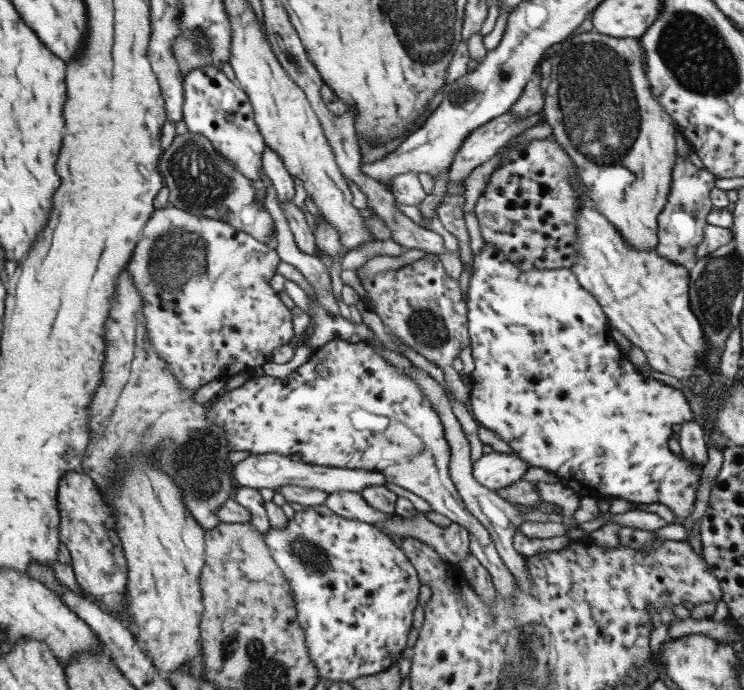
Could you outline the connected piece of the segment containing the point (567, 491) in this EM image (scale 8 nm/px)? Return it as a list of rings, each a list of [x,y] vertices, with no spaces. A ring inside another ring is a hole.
[[[544,482],[534,484],[544,502],[558,505],[562,509],[563,513],[558,520],[564,523],[564,527],[566,529],[576,528],[572,516],[579,506],[580,496],[571,489],[570,485],[561,482],[557,484]]]

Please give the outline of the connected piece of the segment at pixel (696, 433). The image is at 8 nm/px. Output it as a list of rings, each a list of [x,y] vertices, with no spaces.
[[[686,421],[681,424],[680,434],[675,435],[680,443],[681,454],[699,468],[703,468],[708,461],[707,444],[704,440],[704,429],[697,421]]]

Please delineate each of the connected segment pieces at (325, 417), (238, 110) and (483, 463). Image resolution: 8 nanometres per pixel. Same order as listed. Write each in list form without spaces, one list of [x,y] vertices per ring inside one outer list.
[[[336,338],[336,340],[326,342],[324,346],[314,349],[306,363],[290,373],[286,380],[281,380],[280,378],[275,378],[266,374],[260,377],[252,376],[251,379],[246,381],[242,386],[233,390],[226,390],[220,398],[214,399],[214,403],[212,405],[208,403],[206,418],[209,419],[209,422],[214,422],[215,428],[220,426],[220,428],[224,430],[224,434],[226,434],[225,438],[227,439],[227,446],[230,451],[246,451],[249,452],[250,455],[275,453],[288,456],[290,458],[297,457],[306,463],[317,466],[378,472],[384,476],[384,479],[388,483],[402,486],[402,488],[406,488],[406,490],[414,492],[414,494],[423,498],[430,507],[432,507],[432,511],[448,517],[452,523],[456,522],[456,524],[460,524],[460,526],[464,526],[464,528],[468,530],[470,552],[480,561],[482,566],[486,567],[488,573],[491,575],[492,583],[494,584],[495,590],[498,594],[500,594],[504,600],[508,600],[508,598],[512,598],[512,596],[516,594],[517,584],[515,584],[515,577],[511,574],[511,571],[508,570],[508,567],[504,564],[502,557],[498,554],[488,529],[486,529],[486,527],[484,527],[484,525],[482,525],[482,523],[480,523],[480,521],[468,511],[468,508],[464,505],[462,498],[458,495],[456,485],[454,485],[454,482],[451,480],[449,474],[451,449],[449,443],[446,441],[446,431],[444,431],[444,424],[442,424],[440,415],[434,411],[434,407],[432,406],[432,403],[428,401],[428,397],[422,396],[421,390],[418,389],[418,383],[416,381],[412,381],[412,377],[405,375],[402,369],[392,365],[392,363],[384,359],[384,357],[382,357],[382,355],[374,349],[374,346],[370,346],[368,342],[363,342],[361,340],[359,343],[350,343],[350,341],[342,338]]]
[[[216,65],[194,67],[190,73],[186,73],[183,91],[183,120],[188,131],[206,137],[222,157],[226,157],[242,175],[248,177],[256,189],[256,202],[264,207],[268,184],[261,179],[260,171],[263,169],[262,153],[266,144],[256,124],[248,96]]]
[[[492,452],[473,464],[473,476],[480,484],[496,491],[519,482],[530,468],[529,462],[518,456]]]

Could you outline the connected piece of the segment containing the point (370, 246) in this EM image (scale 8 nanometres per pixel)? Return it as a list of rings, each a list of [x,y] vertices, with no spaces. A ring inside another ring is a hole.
[[[392,237],[386,241],[368,241],[361,243],[356,249],[352,249],[344,255],[342,270],[358,270],[370,258],[378,255],[399,256],[402,253],[402,246],[396,243]]]

